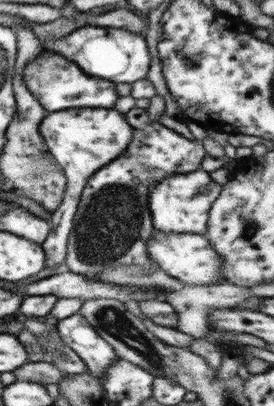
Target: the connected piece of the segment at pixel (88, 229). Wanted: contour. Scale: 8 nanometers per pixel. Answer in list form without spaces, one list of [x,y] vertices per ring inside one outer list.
[[[135,106],[125,113],[125,119],[135,135],[127,147],[129,151],[87,179],[73,219],[64,263],[76,274],[97,274],[123,264],[143,266],[153,272],[156,264],[147,253],[147,240],[154,227],[148,188],[168,175],[199,170],[207,156],[201,141],[187,139],[185,135],[151,120],[145,109]]]

